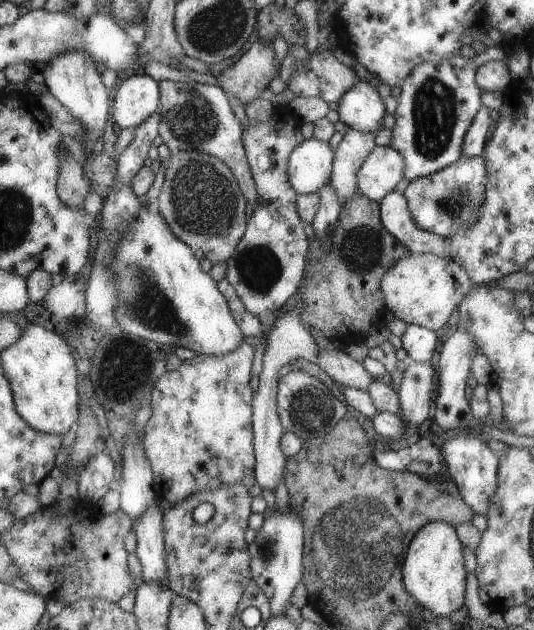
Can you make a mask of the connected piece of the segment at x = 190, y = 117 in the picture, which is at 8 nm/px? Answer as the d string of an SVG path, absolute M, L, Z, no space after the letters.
M160 81L162 90L160 136L174 151L198 151L223 160L236 174L240 188L252 206L260 200L258 187L244 146L244 128L231 108L228 93L218 84Z

